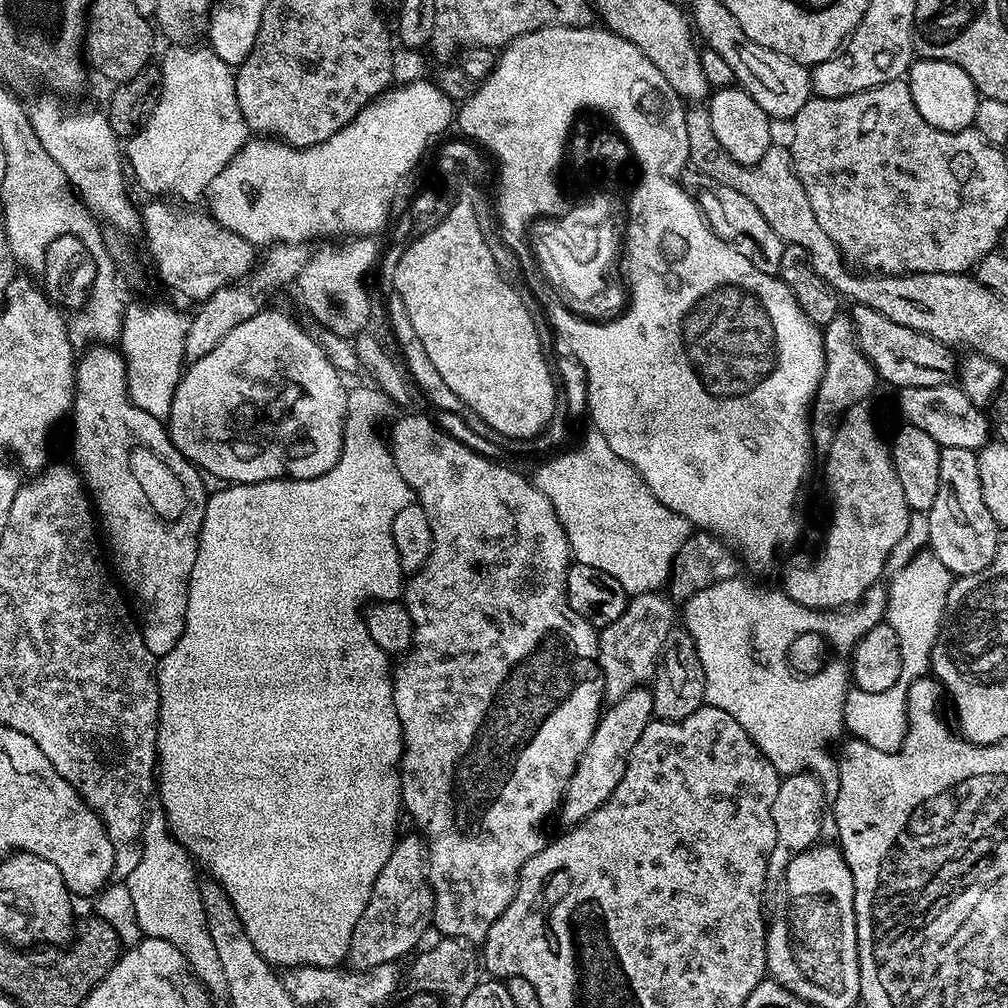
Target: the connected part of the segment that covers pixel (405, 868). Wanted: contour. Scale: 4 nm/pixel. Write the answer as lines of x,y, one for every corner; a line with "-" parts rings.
401,835
390,858
386,858
386,866
382,866
382,874
378,874
374,882
374,890
370,890
370,902
366,902
362,918
358,918
358,926
354,926
347,963
352,963
349,965
353,969
363,970
400,962
423,938
424,931
433,927
433,910
434,894
428,884
426,845
419,835

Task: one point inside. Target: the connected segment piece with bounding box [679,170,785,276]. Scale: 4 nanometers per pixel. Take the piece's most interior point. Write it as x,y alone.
732,215

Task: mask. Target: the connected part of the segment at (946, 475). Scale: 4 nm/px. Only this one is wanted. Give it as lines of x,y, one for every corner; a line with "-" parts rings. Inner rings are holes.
941,448
938,467
938,494
926,513
928,519
927,547
950,570
953,577
978,574
994,558
1002,543
1002,529
994,522
990,510
986,510
986,498
982,498
982,478
978,478
978,455
970,450

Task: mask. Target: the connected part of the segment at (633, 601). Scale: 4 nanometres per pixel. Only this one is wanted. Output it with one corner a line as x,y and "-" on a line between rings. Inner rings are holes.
643,592
640,596
632,596
626,610
614,618
614,622
603,625
599,629
600,638
600,675
604,681
604,695
609,701
621,700
631,688
647,685
655,677
656,661
660,659
662,642
666,642
666,634
674,626
678,616
678,608
671,604
660,592

